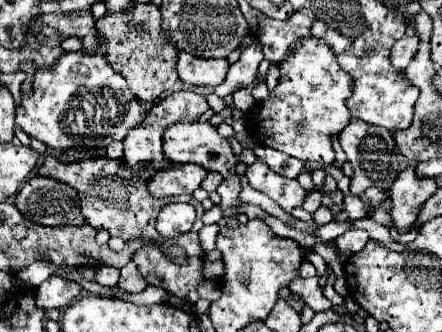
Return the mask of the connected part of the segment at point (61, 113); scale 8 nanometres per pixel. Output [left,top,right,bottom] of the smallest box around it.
[16,37,146,149]

